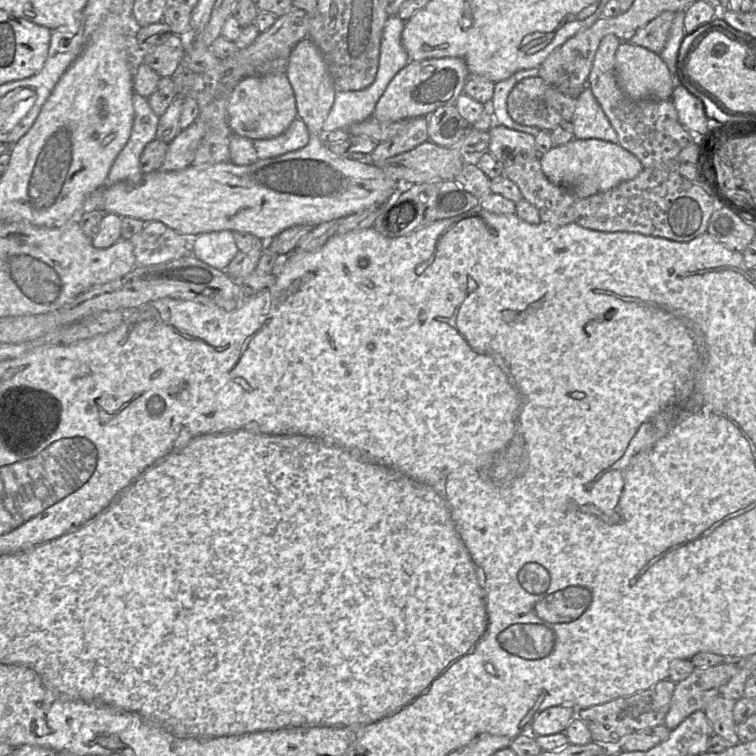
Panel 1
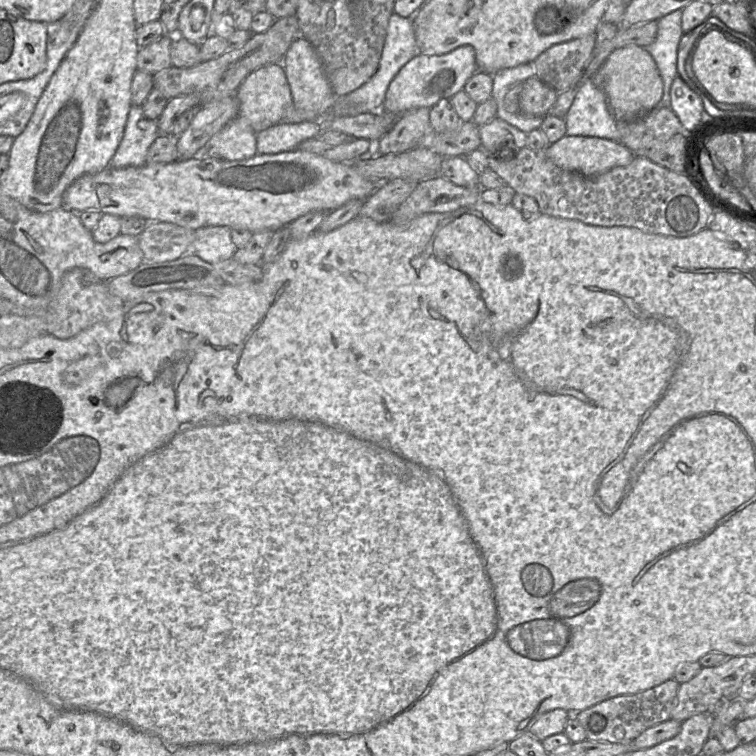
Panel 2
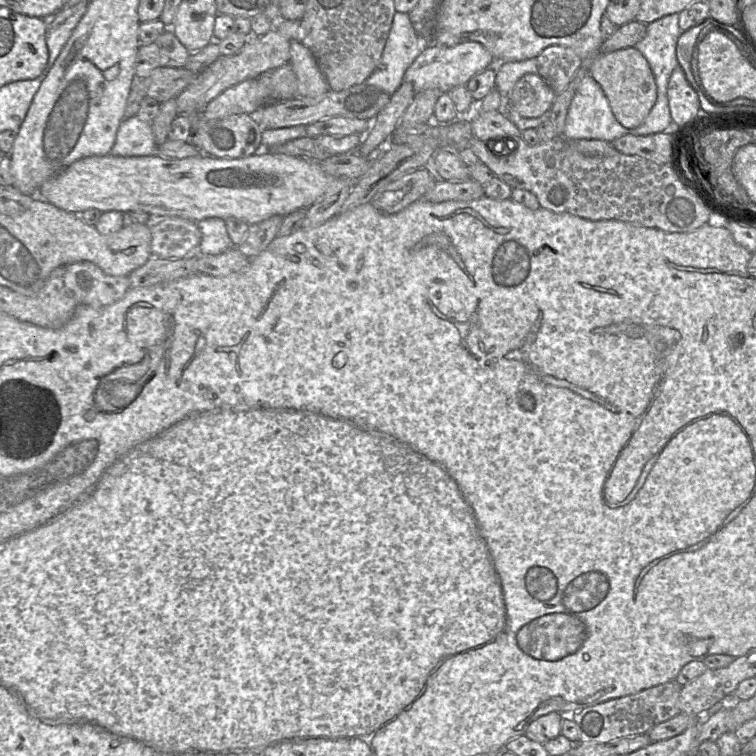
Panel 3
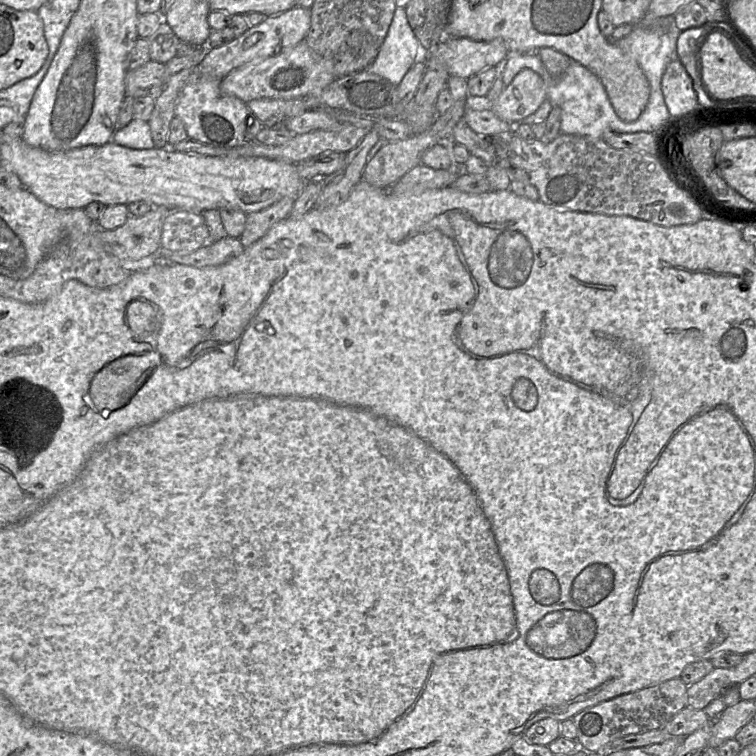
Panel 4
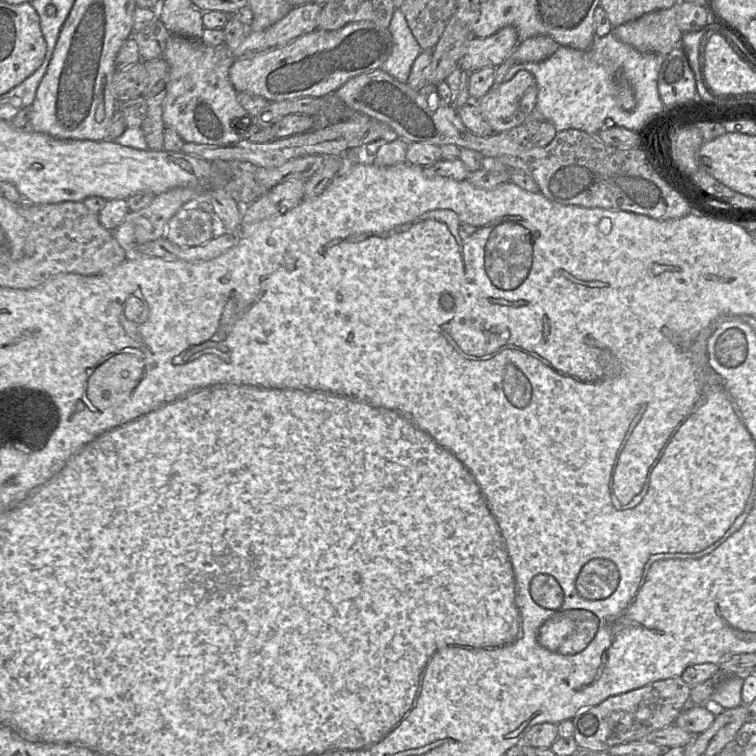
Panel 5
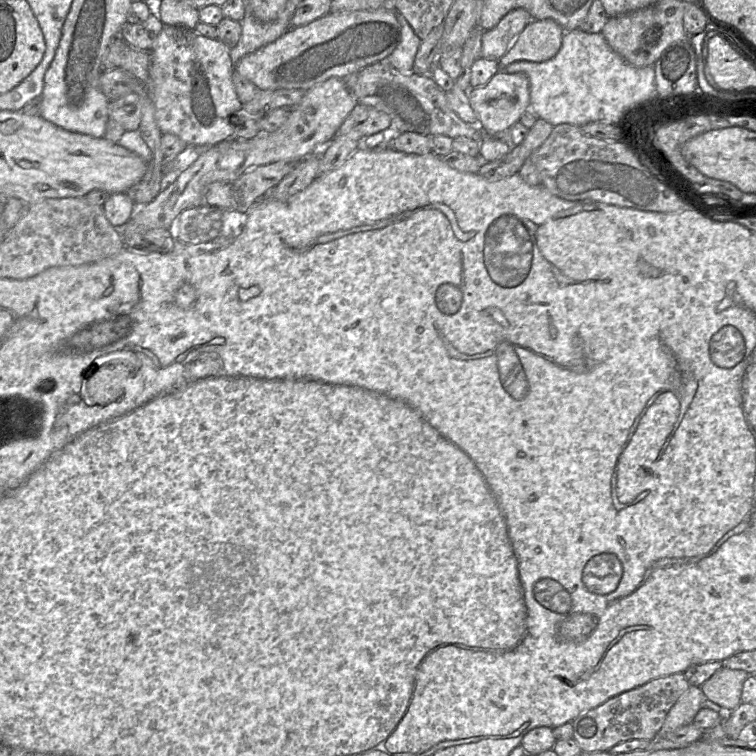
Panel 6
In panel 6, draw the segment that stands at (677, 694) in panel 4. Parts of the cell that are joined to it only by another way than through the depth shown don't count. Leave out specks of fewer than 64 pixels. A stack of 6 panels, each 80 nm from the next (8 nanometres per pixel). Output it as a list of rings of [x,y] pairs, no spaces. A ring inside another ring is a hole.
[[[674,673],[611,697],[601,705],[578,715],[571,723],[573,737],[583,752],[605,752],[613,746],[633,739],[652,740],[664,724],[678,698],[688,689],[683,673]]]

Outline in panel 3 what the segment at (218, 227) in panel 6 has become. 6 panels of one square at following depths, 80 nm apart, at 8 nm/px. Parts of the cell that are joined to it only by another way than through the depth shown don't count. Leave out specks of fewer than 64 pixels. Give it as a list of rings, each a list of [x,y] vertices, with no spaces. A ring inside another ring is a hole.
[[[167,216],[150,221],[152,257],[162,259],[182,259],[190,253],[200,252],[199,244],[202,238],[198,223],[175,216]]]

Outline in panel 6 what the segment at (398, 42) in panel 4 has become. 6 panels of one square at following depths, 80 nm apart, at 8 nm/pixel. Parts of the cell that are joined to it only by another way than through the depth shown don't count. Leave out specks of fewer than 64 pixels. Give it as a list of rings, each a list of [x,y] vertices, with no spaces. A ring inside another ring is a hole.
[[[395,11],[396,18],[401,28],[401,37],[395,50],[386,58],[386,63],[402,74],[410,74],[413,71],[414,60],[421,40],[404,16]]]

